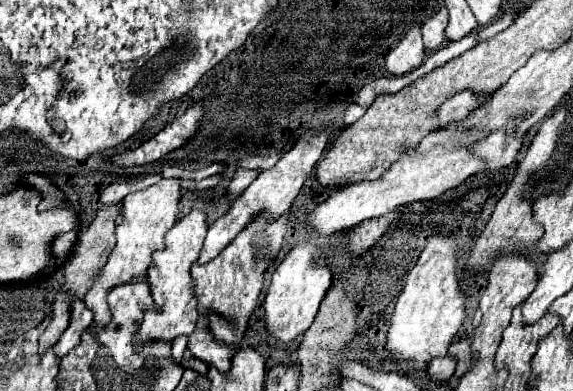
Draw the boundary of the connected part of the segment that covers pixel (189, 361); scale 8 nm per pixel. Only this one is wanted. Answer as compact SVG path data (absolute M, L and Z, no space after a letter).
M185 349L185 355L183 355L183 359L181 359L181 365L183 365L185 369L199 371L201 375L207 373L207 363L201 363L201 359L197 359L189 349Z

